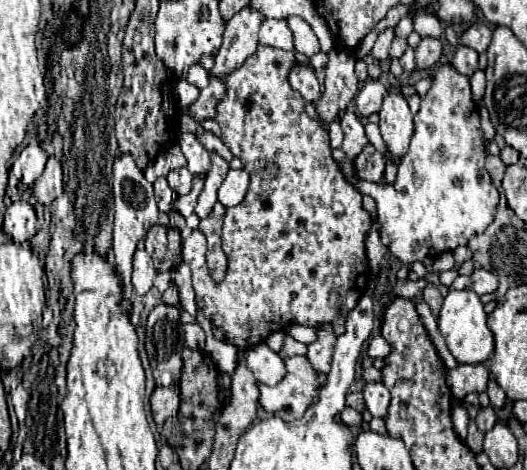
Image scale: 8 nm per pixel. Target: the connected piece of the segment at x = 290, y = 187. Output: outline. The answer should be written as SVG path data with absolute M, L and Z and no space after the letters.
M259 45L257 51L245 59L245 63L241 67L237 67L237 71L231 71L231 75L227 75L223 79L225 83L225 97L221 99L221 103L217 103L217 115L215 115L215 121L219 123L221 127L221 139L223 143L231 149L231 153L235 157L239 157L243 161L243 169L251 173L251 183L249 183L249 189L247 189L247 195L245 199L235 205L235 207L229 207L227 213L225 213L225 223L223 223L223 251L227 253L229 257L229 267L227 267L227 275L221 283L215 283L211 277L209 277L209 271L207 271L207 263L205 263L205 251L207 251L207 241L203 237L203 233L199 229L191 231L191 235L183 241L183 261L191 267L193 271L193 287L195 287L195 293L197 293L197 305L203 309L205 317L213 323L213 325L219 325L225 333L225 339L233 345L237 345L241 349L241 353L257 343L263 343L267 339L269 333L273 331L281 331L281 329L287 329L289 325L305 325L305 327L317 327L319 323L333 323L335 327L335 333L341 335L345 331L343 323L345 323L345 317L347 313L357 305L359 297L365 293L367 289L367 283L369 283L369 277L371 277L371 271L369 271L369 263L367 263L367 255L365 255L365 237L367 237L367 231L369 231L369 225L371 225L371 217L369 213L363 209L361 205L361 199L363 195L353 189L347 181L345 181L345 175L341 171L341 167L335 163L335 159L331 157L331 147L329 147L329 135L325 129L319 127L319 123L315 123L307 113L305 113L305 99L303 95L297 95L297 91L293 91L293 87L289 87L289 67L293 67L293 63L297 63L295 59L295 53L293 51L283 51L283 49L275 49L275 47L267 47L267 45Z

